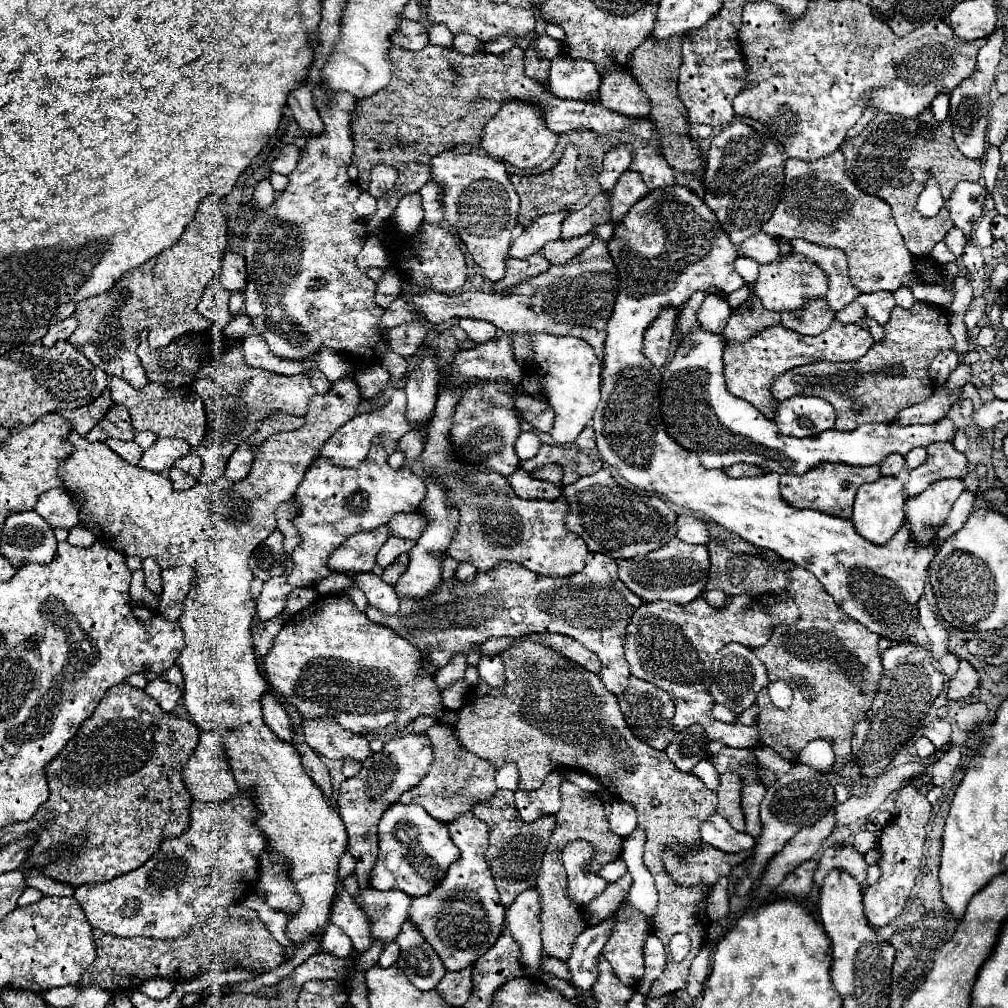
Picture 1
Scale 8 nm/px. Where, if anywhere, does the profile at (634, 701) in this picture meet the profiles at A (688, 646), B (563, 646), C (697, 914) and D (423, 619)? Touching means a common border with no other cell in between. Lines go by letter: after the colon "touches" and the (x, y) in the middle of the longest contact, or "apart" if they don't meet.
A: touches (665, 692)
B: apart
C: touches (631, 729)
D: touches (625, 687)

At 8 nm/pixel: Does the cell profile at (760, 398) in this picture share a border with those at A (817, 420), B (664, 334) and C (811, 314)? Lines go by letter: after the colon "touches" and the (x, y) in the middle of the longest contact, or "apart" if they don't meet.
A: touches (774, 410)
B: apart
C: touches (806, 334)

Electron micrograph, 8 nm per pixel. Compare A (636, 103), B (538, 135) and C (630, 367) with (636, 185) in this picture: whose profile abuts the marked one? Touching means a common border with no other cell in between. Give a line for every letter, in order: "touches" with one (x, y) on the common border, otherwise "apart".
A: apart
B: apart
C: touches (632, 206)

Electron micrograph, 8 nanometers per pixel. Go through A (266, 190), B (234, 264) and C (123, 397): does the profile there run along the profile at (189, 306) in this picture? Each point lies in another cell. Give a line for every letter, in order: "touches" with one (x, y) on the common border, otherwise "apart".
A: apart
B: touches (223, 256)
C: touches (127, 381)

